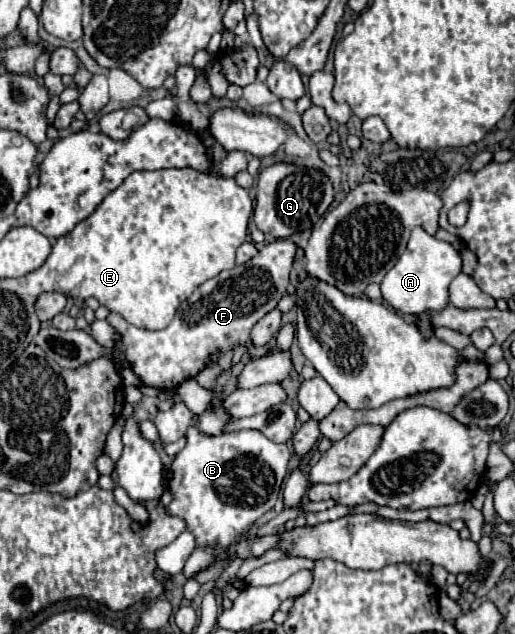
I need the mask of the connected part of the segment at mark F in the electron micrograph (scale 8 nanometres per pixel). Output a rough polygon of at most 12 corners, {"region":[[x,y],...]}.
{"region":[[293,241],[197,287],[163,331],[109,313],[143,385],[175,389],[277,307]]}

